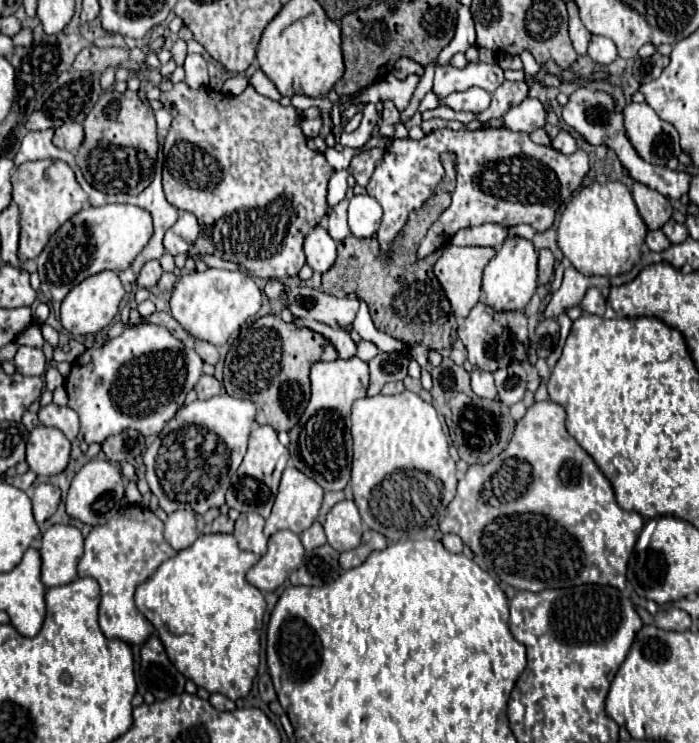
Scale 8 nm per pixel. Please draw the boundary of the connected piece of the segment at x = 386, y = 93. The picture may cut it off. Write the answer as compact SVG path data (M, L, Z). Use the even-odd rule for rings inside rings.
M387 74L385 78L381 78L375 84L371 84L369 90L363 92L361 96L357 96L353 102L355 104L357 102L365 102L365 104L373 102L373 104L377 104L379 100L387 100L389 98L389 100L395 102L395 106L399 110L403 110L407 106L407 102L409 102L409 96L411 96L412 75L416 74L409 75L405 80L398 80L393 74Z

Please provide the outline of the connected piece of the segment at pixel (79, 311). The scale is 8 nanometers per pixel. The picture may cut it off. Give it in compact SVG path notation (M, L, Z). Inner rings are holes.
M99 272L97 276L85 278L77 284L61 304L61 324L73 336L87 336L101 332L117 314L119 304L123 300L123 284L115 272Z

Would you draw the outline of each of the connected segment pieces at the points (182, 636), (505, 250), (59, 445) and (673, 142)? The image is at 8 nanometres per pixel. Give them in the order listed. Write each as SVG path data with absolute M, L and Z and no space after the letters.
M203 534L189 548L163 562L147 582L137 586L135 592L139 612L155 626L175 668L207 692L219 692L231 700L249 694L259 666L259 632L263 626L265 598L245 580L247 570L257 560L259 556L239 548L233 534Z
M507 238L503 248L491 258L487 268L483 270L483 302L489 304L495 312L507 310L523 310L537 288L537 250L531 240L523 238Z
M37 426L27 440L27 464L37 476L57 476L69 464L71 442L57 428Z
M627 104L623 108L623 126L625 126L625 134L629 138L629 142L633 144L635 152L649 164L655 166L665 166L669 158L677 158L681 154L681 146L679 146L679 134L677 130L669 124L663 122L653 108L649 108L647 104Z

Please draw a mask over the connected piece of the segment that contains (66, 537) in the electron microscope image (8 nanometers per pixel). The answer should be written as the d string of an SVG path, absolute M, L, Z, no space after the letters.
M53 524L41 538L41 558L43 558L43 570L41 580L47 588L51 586L63 586L77 578L77 562L83 556L83 534L79 528L71 524Z

